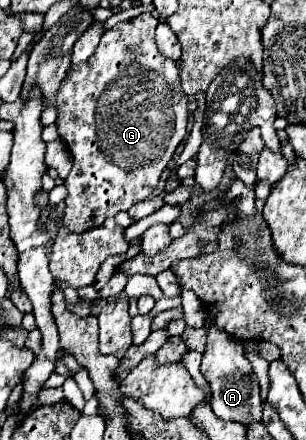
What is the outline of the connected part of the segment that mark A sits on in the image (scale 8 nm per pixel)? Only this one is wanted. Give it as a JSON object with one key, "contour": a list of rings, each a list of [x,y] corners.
{"contour":[[[206,306],[208,318],[204,328],[208,330],[208,344],[206,352],[202,356],[202,366],[200,372],[210,384],[210,406],[214,414],[222,420],[234,420],[240,424],[250,424],[254,420],[262,420],[262,398],[260,398],[260,386],[254,374],[252,364],[244,356],[244,346],[242,342],[230,342],[230,336],[226,332],[220,332],[214,324],[214,308]]]}

